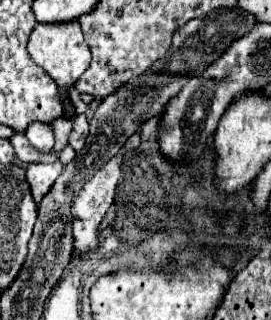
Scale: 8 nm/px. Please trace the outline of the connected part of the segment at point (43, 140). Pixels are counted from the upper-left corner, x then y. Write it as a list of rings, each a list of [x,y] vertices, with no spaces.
[[[32,121],[32,125],[28,125],[26,129],[26,137],[40,153],[48,153],[54,147],[54,129],[48,123]]]

